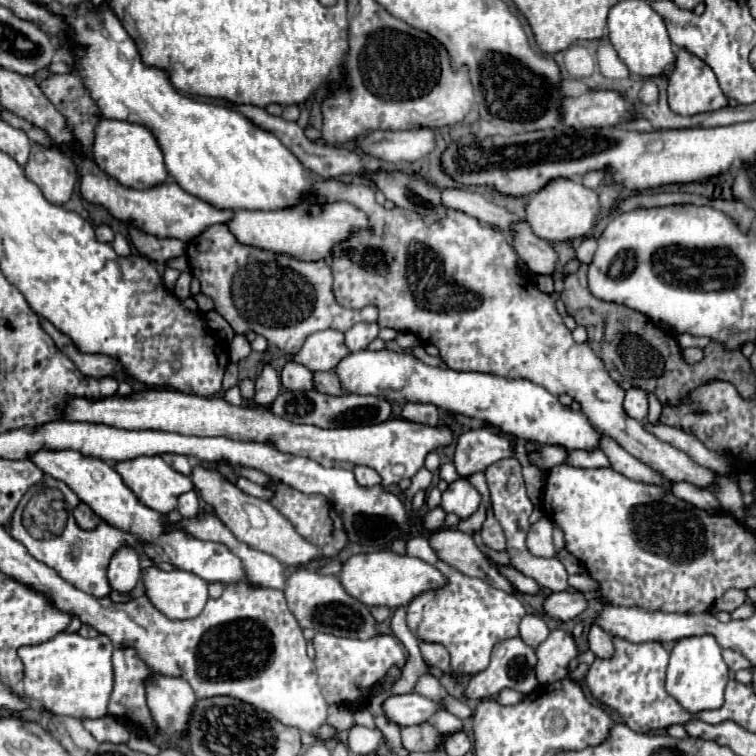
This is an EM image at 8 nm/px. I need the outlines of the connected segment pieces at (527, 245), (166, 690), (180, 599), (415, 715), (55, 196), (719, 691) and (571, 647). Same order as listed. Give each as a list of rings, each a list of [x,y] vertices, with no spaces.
[[[519,221],[513,225],[513,247],[533,273],[545,273],[553,275],[557,253],[553,251],[549,241],[543,241],[533,235],[527,221]]]
[[[153,673],[145,679],[145,697],[159,731],[169,735],[171,741],[181,741],[185,737],[189,711],[197,701],[189,683],[181,677]]]
[[[159,567],[141,569],[145,595],[169,619],[197,617],[209,595],[207,583],[189,571],[163,571]]]
[[[405,693],[405,695],[393,695],[383,701],[383,713],[391,723],[397,723],[401,727],[425,723],[435,711],[441,707],[433,701],[417,695],[417,693]]]
[[[37,143],[31,149],[29,163],[25,165],[25,175],[35,185],[39,185],[45,199],[55,205],[67,203],[73,195],[75,183],[79,181],[75,159]]]
[[[713,635],[701,637],[685,637],[675,641],[671,651],[671,659],[667,665],[665,689],[671,697],[675,697],[687,711],[697,713],[705,709],[717,709],[723,705],[723,691],[729,681],[729,669],[721,657],[721,647]]]
[[[553,629],[549,637],[537,647],[537,681],[541,685],[555,683],[567,677],[569,663],[579,655],[575,639],[563,629]]]

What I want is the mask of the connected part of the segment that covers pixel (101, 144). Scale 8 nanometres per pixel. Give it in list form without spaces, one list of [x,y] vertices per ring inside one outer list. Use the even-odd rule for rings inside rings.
[[[117,119],[99,121],[93,139],[93,159],[101,171],[105,171],[109,177],[117,179],[125,187],[145,189],[145,187],[155,187],[157,183],[163,183],[167,179],[163,153],[153,133],[147,127],[129,121],[117,121]]]

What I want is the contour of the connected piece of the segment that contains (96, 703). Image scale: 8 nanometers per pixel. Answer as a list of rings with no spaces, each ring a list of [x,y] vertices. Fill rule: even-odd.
[[[63,631],[45,643],[21,647],[17,653],[23,661],[25,695],[39,701],[47,711],[75,719],[107,715],[109,691],[113,689],[113,645],[105,635],[87,639],[79,633]]]

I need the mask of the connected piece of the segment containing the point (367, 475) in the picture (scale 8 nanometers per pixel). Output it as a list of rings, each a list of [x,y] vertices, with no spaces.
[[[355,467],[353,473],[355,473],[357,483],[361,483],[363,487],[373,487],[373,485],[381,483],[381,475],[371,467]]]

